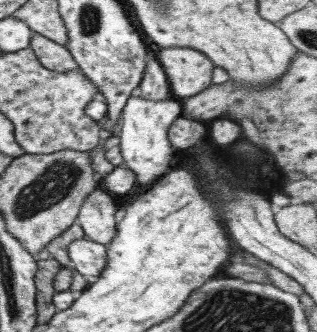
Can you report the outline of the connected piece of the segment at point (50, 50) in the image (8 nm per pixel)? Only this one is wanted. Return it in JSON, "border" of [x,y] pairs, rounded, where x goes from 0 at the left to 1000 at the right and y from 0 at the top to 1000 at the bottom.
{"border":[[[104,99],[91,142],[110,157],[126,193],[151,211],[208,217],[249,205],[237,175],[205,139],[132,108],[132,102]]]}

